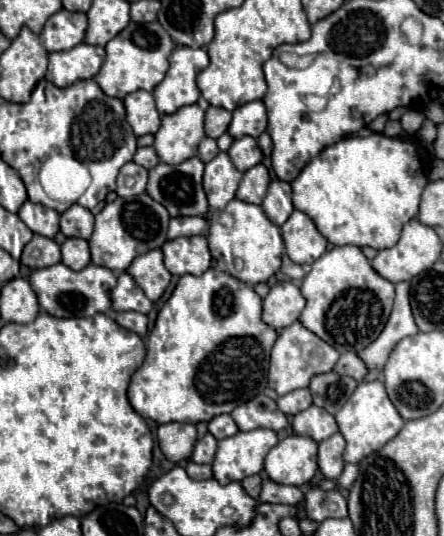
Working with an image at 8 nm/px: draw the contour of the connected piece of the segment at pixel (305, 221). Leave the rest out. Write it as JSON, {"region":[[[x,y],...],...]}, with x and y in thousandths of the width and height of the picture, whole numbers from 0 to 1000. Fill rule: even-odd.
{"region":[[[664,392],[642,422],[633,422],[646,478],[669,493],[705,493],[732,466],[736,448],[718,437],[705,410],[682,396]]]}

